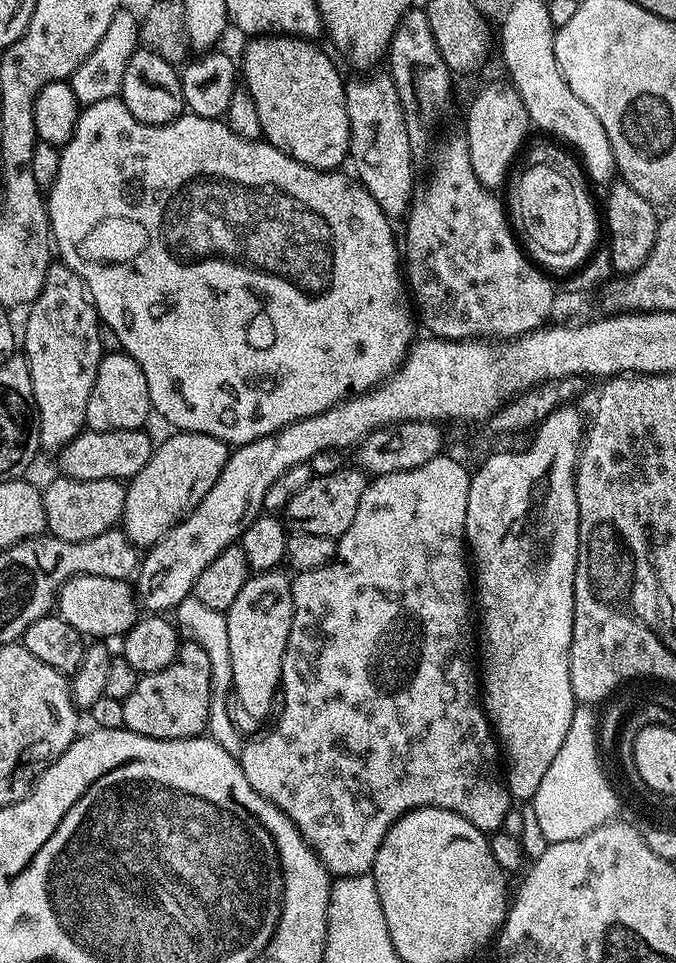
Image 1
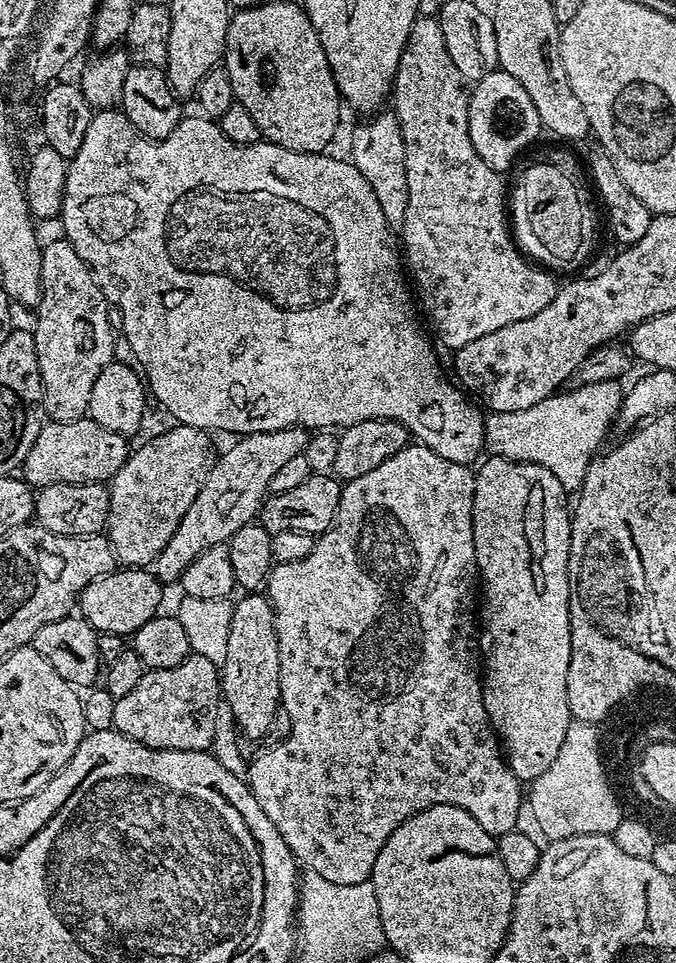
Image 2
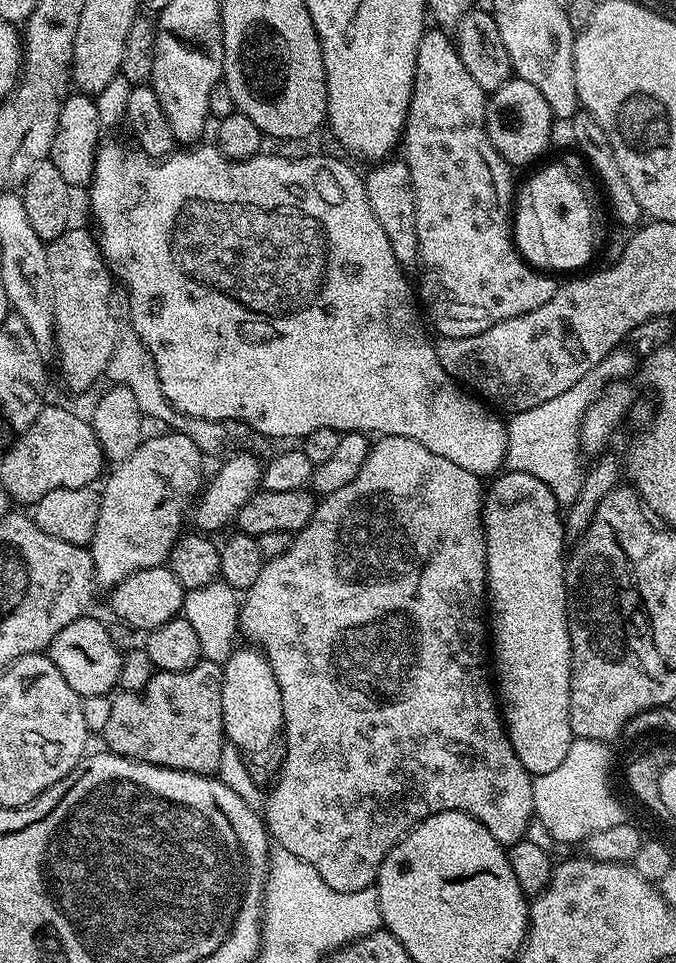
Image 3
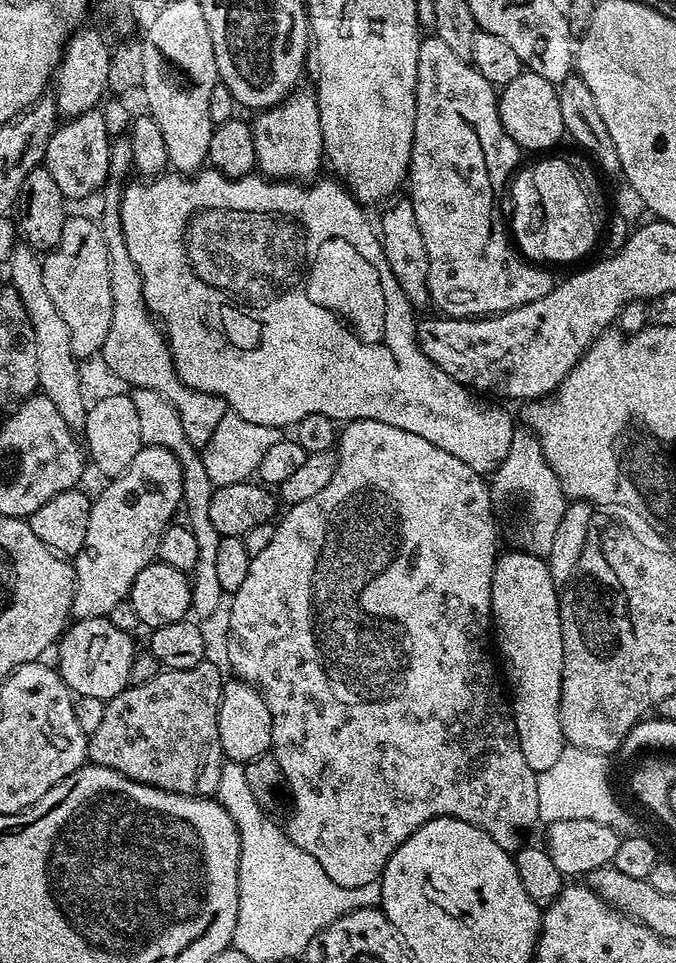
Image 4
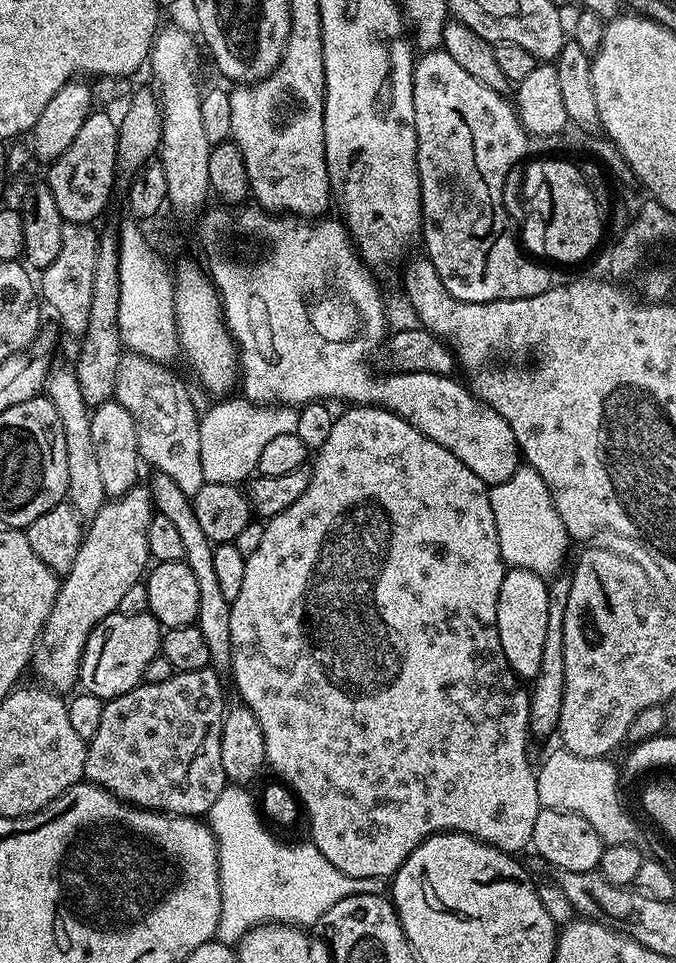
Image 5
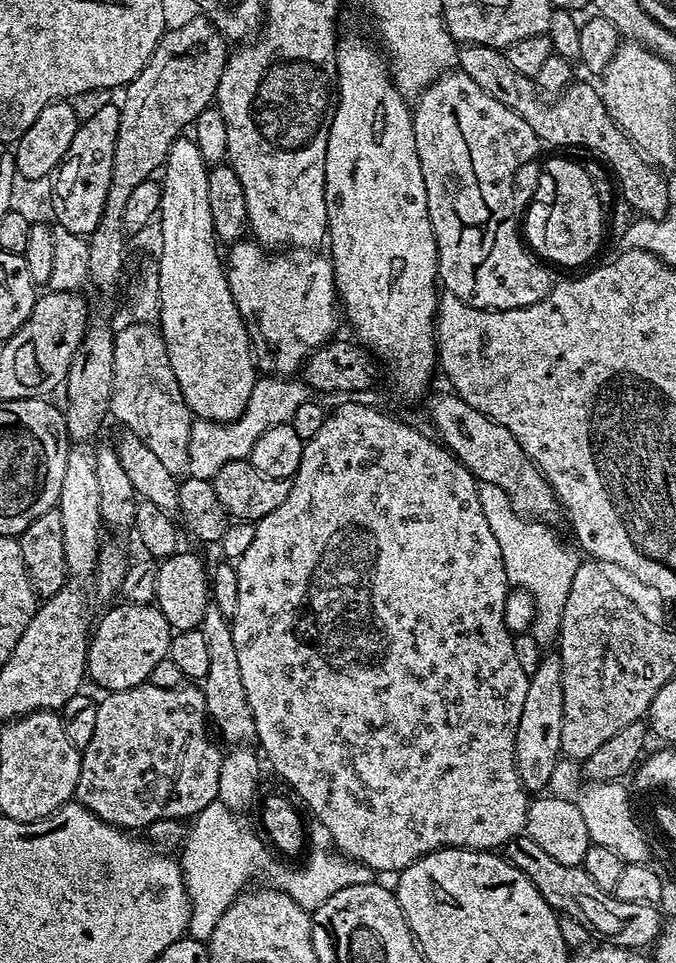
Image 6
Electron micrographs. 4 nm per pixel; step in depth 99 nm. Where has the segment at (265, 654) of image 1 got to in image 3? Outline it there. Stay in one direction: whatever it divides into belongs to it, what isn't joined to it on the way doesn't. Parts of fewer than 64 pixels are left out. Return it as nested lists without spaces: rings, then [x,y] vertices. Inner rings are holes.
[[[256,646],[237,647],[222,664],[222,722],[227,743],[239,748],[241,753],[264,752],[272,743],[277,743],[284,726],[282,714],[282,694],[274,678],[274,670],[264,657],[263,651]]]

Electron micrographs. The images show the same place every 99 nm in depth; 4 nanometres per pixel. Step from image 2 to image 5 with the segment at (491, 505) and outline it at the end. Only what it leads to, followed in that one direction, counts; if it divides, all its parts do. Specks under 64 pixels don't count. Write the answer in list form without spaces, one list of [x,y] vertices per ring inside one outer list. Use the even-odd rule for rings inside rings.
[[[508,568],[502,578],[502,590],[498,590],[498,638],[502,642],[502,654],[510,662],[512,671],[521,678],[535,678],[538,666],[542,666],[542,648],[546,646],[546,622],[549,621],[549,581],[530,570]]]

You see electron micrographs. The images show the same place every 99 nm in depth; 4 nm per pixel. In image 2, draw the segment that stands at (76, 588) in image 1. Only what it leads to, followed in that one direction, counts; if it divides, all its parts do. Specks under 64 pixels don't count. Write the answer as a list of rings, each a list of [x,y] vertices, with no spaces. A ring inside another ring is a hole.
[[[124,566],[119,570],[121,572],[109,571],[85,586],[80,593],[78,612],[97,633],[113,632],[128,638],[161,611],[160,603],[166,588],[156,573],[147,567]]]

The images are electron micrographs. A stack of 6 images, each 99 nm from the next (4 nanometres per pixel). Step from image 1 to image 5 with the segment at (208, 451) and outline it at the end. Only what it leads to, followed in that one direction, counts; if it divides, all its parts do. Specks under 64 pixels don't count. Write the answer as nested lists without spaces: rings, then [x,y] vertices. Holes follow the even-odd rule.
[[[137,486],[126,494],[105,499],[98,514],[87,521],[78,558],[74,558],[74,566],[70,566],[61,579],[60,592],[40,633],[36,651],[32,654],[30,668],[36,671],[40,679],[37,681],[43,687],[57,694],[71,693],[77,687],[86,638],[90,638],[94,626],[98,626],[102,618],[119,609],[126,590],[141,583],[149,567],[146,530],[150,528],[153,515],[151,487]]]

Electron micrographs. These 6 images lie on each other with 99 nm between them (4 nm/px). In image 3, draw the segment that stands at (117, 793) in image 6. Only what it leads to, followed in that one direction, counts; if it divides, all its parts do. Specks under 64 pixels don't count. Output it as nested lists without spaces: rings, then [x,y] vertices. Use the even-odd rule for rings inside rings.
[[[204,658],[190,670],[156,672],[141,692],[120,692],[110,706],[110,718],[102,734],[103,747],[109,752],[179,772],[196,772],[199,776],[215,773],[220,767],[226,743],[222,722],[222,668],[215,659]]]

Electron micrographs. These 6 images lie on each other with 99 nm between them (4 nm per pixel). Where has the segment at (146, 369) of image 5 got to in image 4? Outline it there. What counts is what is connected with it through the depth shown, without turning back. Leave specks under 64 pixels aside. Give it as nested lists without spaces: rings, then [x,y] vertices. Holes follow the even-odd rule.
[[[137,388],[131,393],[134,402],[134,410],[138,410],[138,423],[142,429],[144,444],[156,444],[159,448],[165,448],[173,452],[182,466],[182,512],[185,512],[188,529],[198,541],[198,562],[191,577],[192,607],[191,611],[197,617],[212,616],[220,599],[225,599],[226,593],[222,586],[218,586],[218,574],[214,570],[214,561],[218,559],[218,542],[220,535],[214,530],[214,522],[210,522],[210,498],[214,491],[210,477],[206,474],[203,458],[198,448],[187,440],[186,433],[182,428],[182,419],[178,410],[160,393],[152,389]]]

